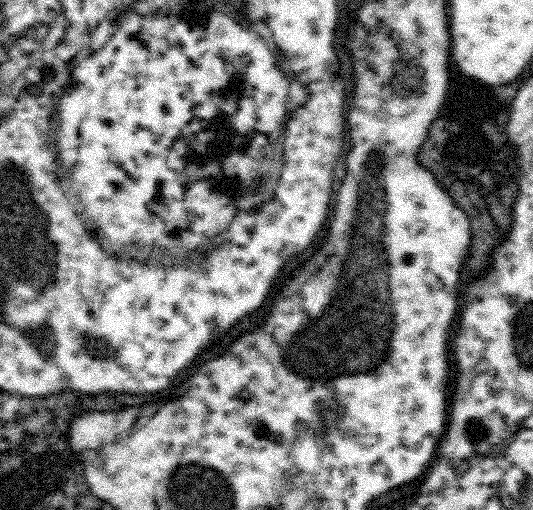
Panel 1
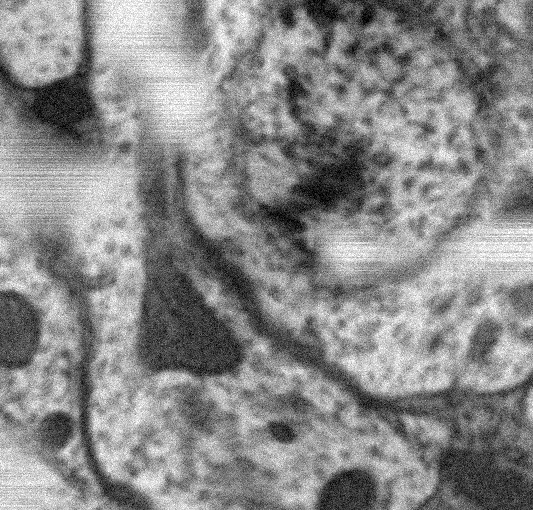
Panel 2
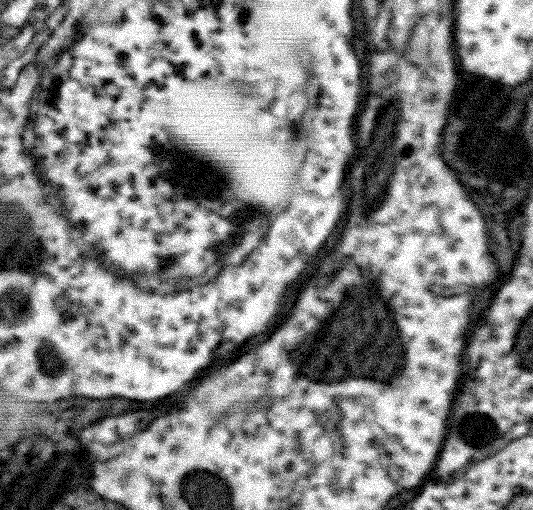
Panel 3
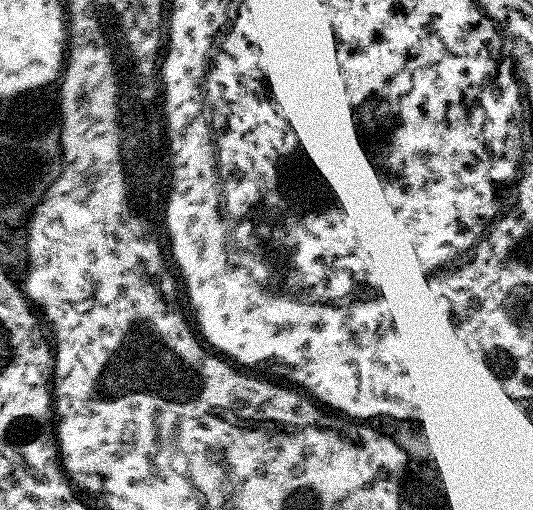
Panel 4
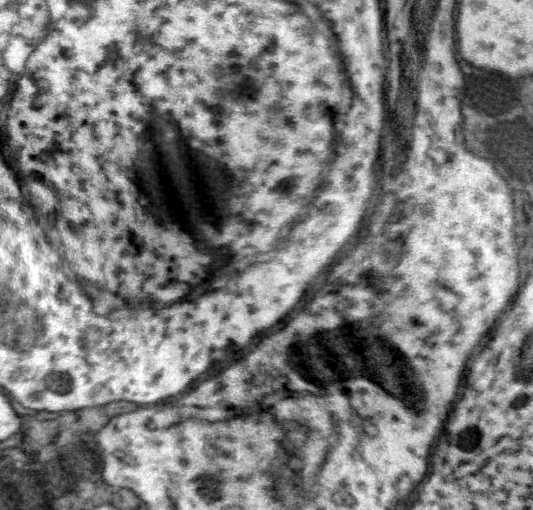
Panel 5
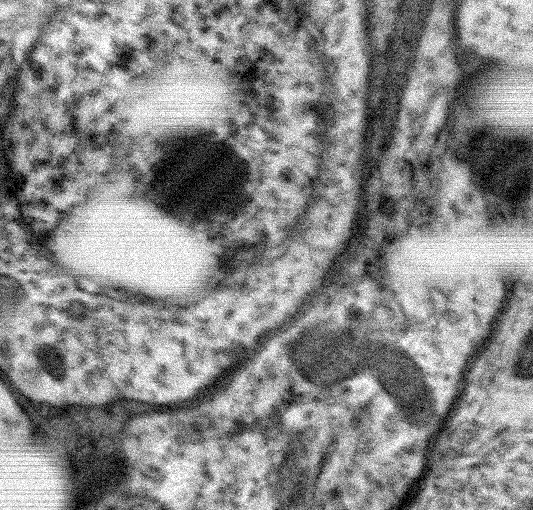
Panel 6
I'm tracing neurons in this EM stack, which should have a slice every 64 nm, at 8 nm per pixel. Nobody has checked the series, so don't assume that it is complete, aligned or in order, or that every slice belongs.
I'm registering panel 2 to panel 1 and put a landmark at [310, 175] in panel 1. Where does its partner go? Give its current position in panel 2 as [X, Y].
[211, 169]

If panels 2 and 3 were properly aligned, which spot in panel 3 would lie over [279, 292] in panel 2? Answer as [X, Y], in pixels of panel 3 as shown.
[246, 290]

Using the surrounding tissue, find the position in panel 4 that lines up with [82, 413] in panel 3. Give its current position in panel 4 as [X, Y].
[413, 434]

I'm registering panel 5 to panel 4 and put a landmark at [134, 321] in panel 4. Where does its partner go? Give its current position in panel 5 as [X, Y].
[369, 307]

